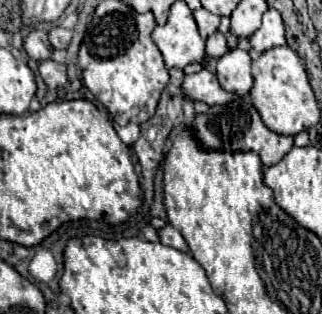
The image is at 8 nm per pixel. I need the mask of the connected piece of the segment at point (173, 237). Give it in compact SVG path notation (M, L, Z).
M165 225L165 227L159 231L159 239L161 239L161 243L167 245L167 247L173 247L173 249L183 251L183 253L189 251L189 247L187 247L185 239L181 237L181 233L179 233L177 229L173 229L171 225Z

